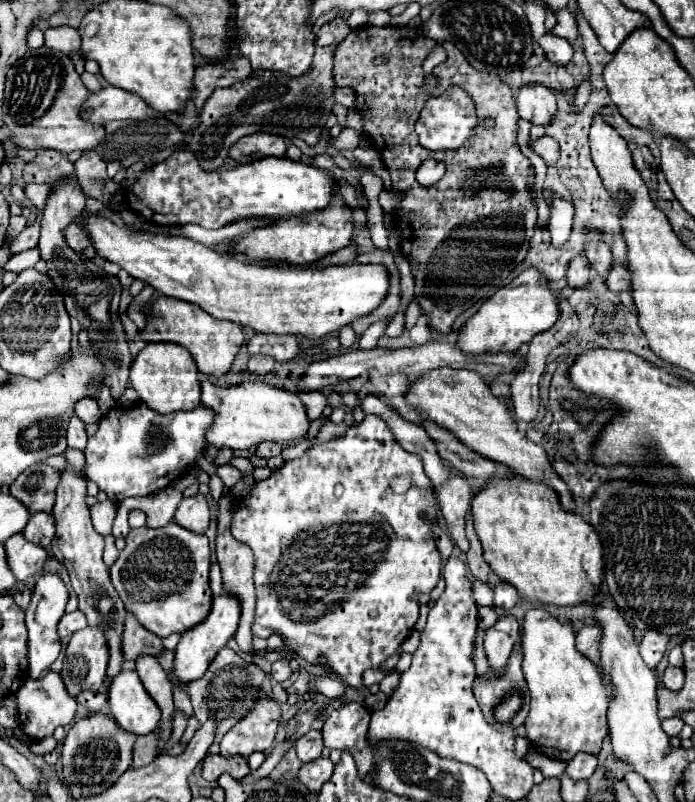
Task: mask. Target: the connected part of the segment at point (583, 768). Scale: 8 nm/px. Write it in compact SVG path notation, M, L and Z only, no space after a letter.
M580 752L576 754L570 762L568 762L568 768L566 768L566 774L574 780L588 780L592 776L592 772L596 770L596 756L592 754L586 754L586 752Z

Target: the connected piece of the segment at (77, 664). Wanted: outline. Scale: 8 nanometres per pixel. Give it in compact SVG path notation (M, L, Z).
M88 626L70 636L60 676L72 694L80 690L98 692L106 680L106 664L108 640L96 626Z

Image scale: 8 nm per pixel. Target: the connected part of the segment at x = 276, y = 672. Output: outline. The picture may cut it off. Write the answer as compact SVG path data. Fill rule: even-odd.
M276 660L274 664L272 664L272 680L276 680L276 682L286 682L288 678L292 676L292 668L288 666L288 662L286 660Z

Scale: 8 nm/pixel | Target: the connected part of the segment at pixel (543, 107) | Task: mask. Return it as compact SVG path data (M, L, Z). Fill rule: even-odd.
M532 84L532 86L522 86L518 92L518 114L522 120L532 122L534 126L550 124L552 118L556 116L556 96L552 90Z

